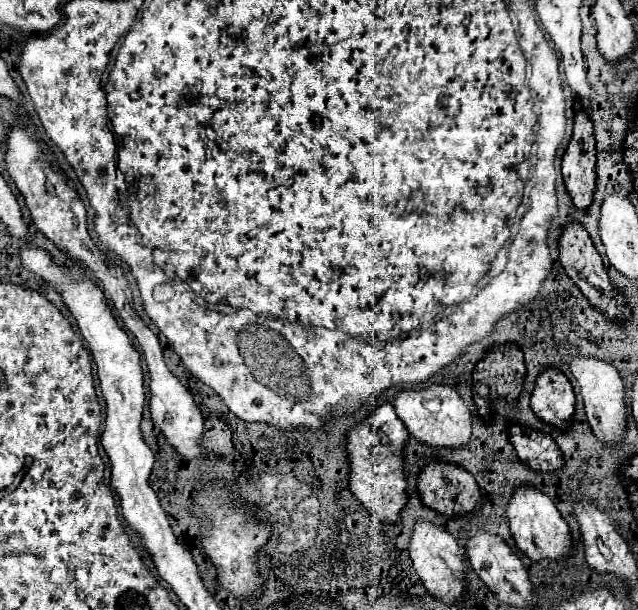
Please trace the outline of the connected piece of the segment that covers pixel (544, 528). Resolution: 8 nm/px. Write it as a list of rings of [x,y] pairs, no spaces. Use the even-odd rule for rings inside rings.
[[[528,483],[514,485],[510,501],[506,505],[506,517],[508,517],[510,531],[516,539],[518,549],[522,549],[530,559],[540,561],[540,559],[546,559],[546,557],[558,559],[558,557],[568,555],[568,551],[572,547],[568,525],[562,519],[562,515],[558,513],[552,499],[546,493],[542,493],[538,487],[528,485]]]

